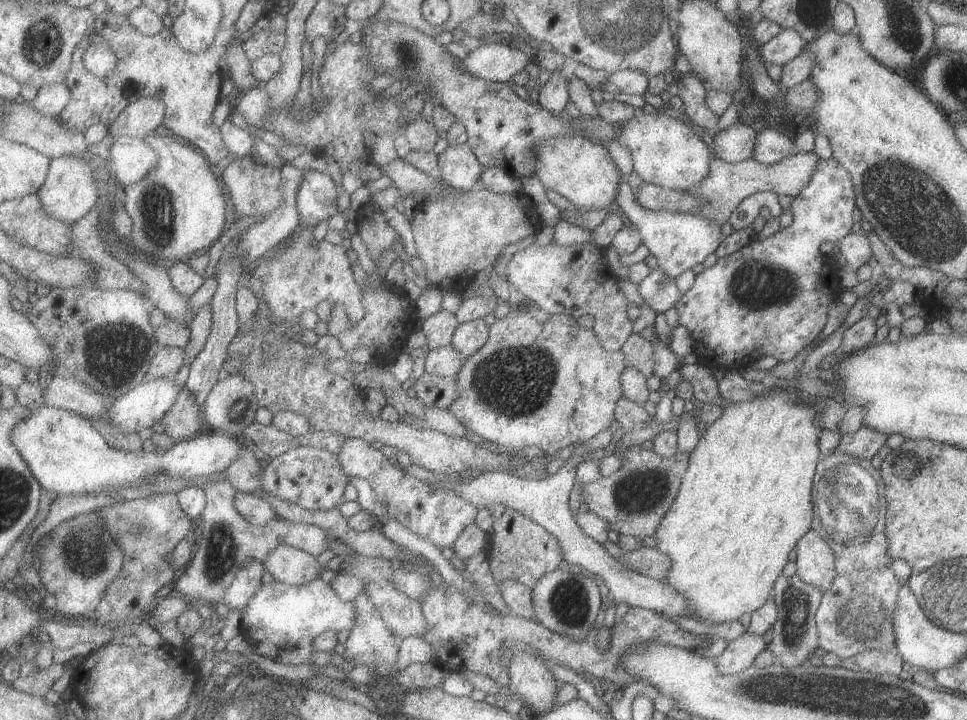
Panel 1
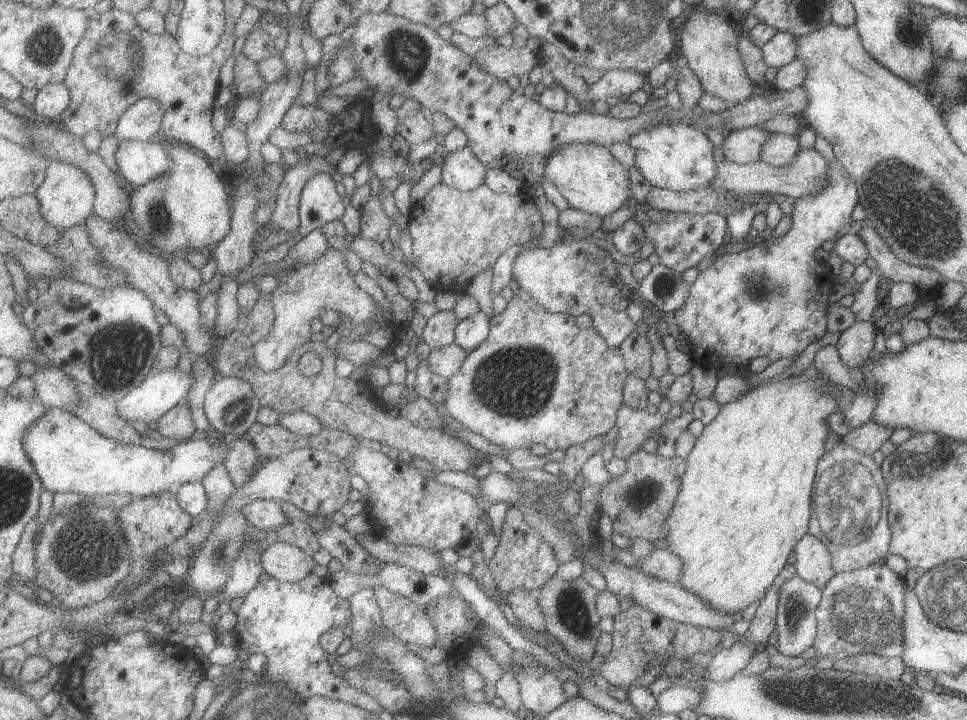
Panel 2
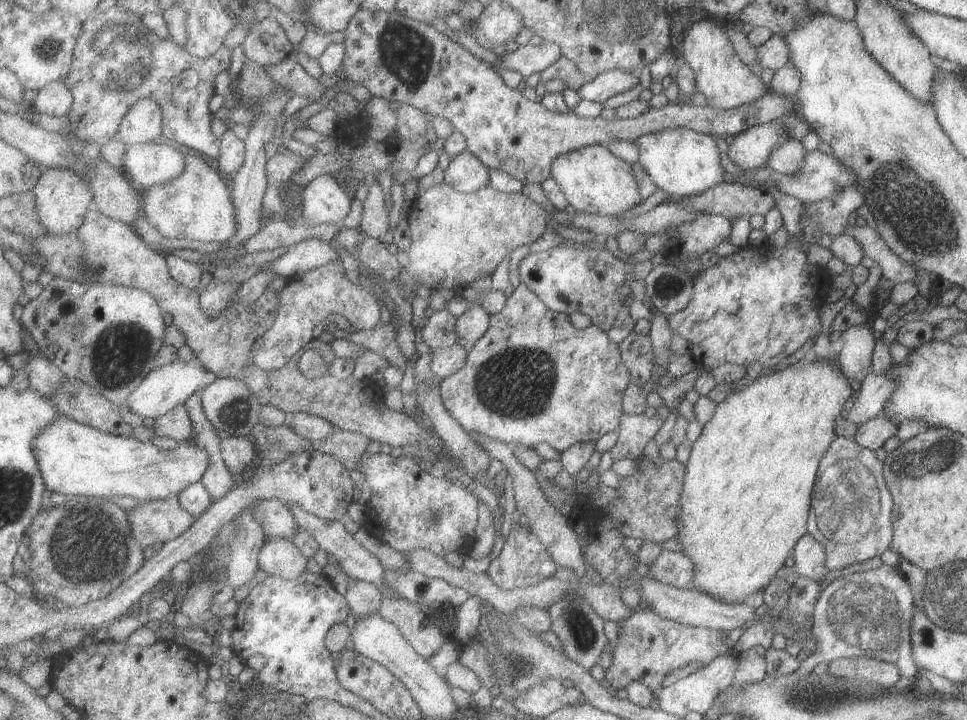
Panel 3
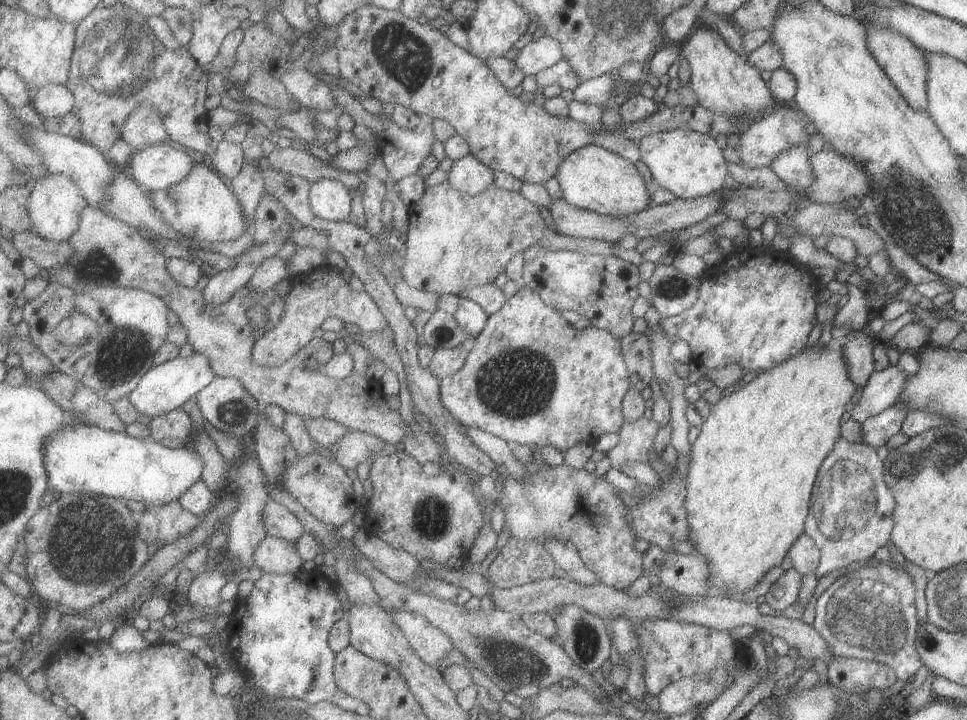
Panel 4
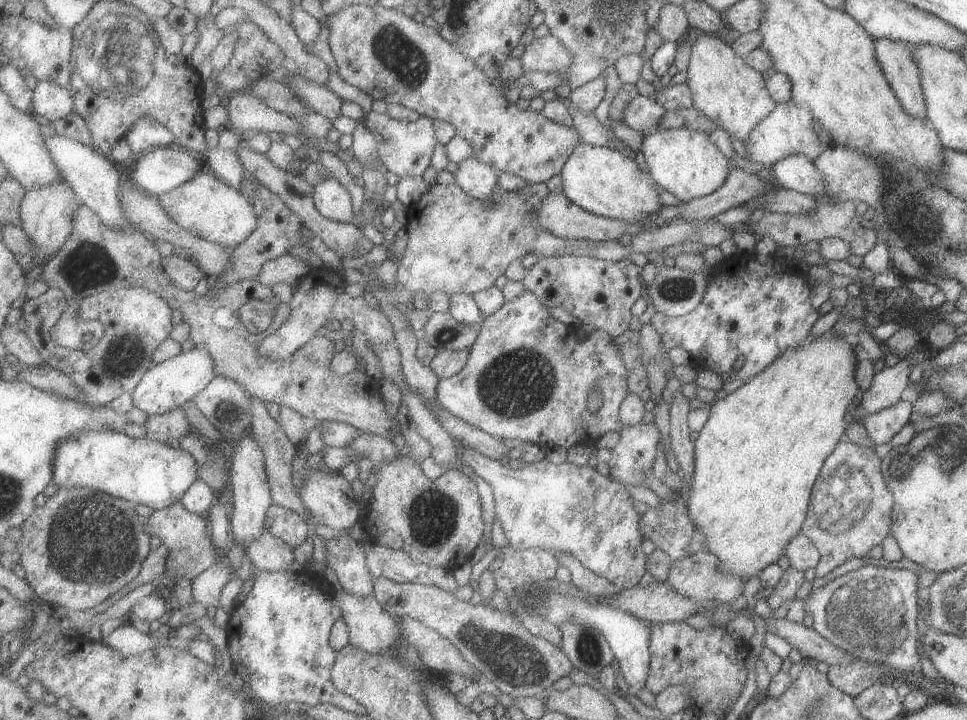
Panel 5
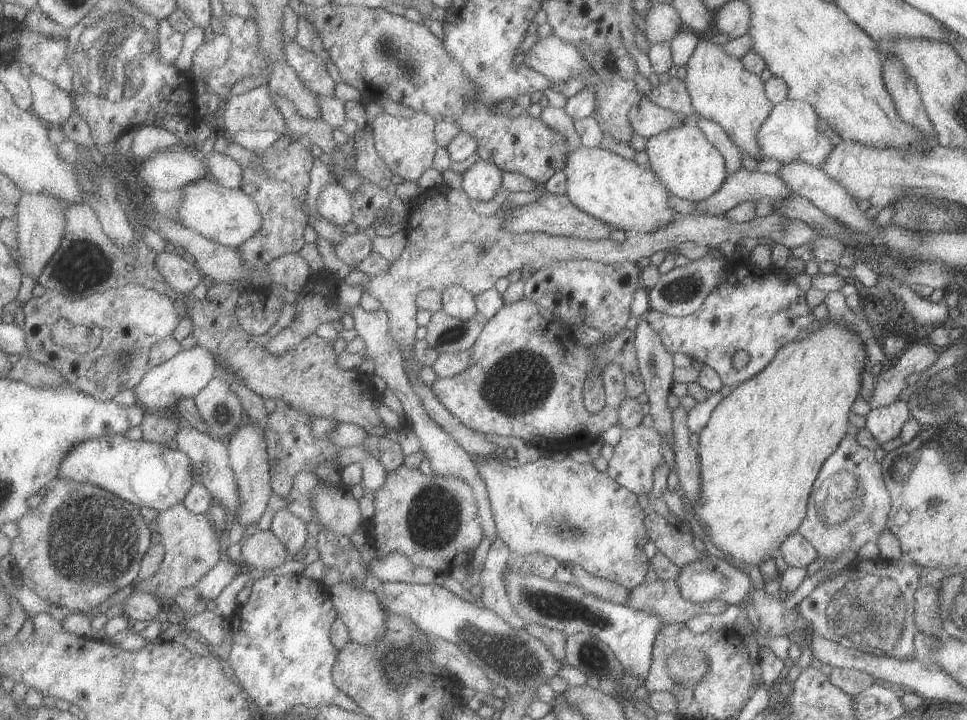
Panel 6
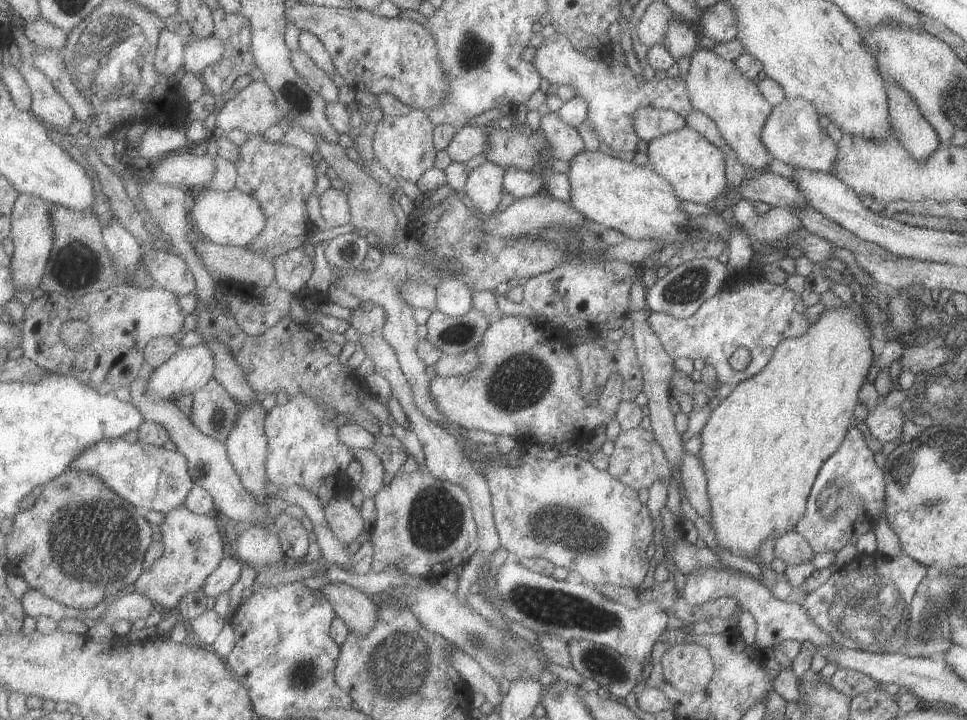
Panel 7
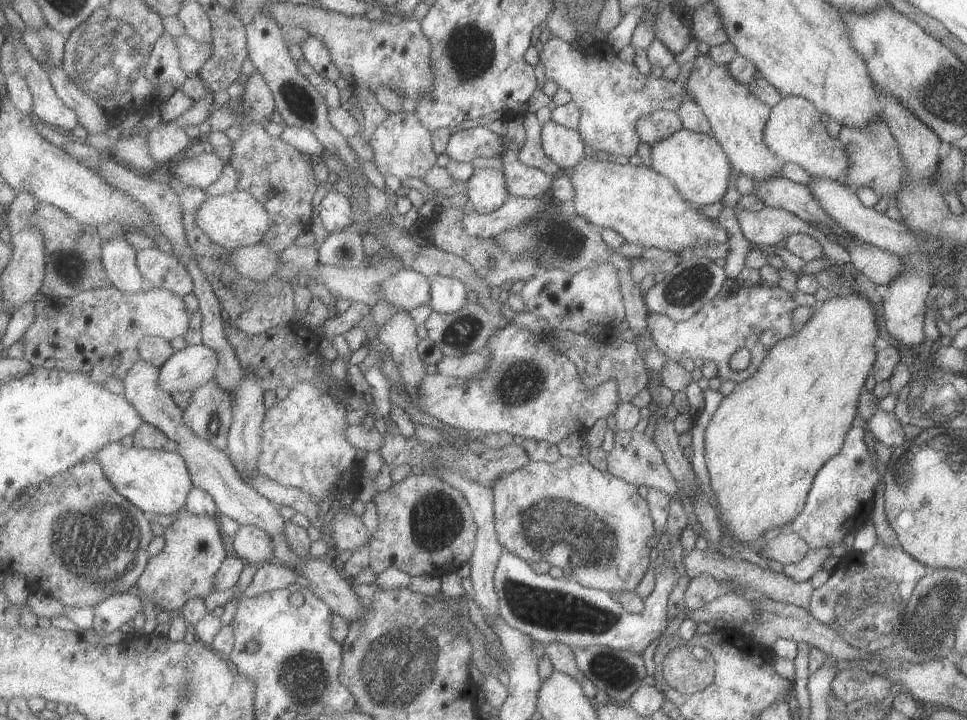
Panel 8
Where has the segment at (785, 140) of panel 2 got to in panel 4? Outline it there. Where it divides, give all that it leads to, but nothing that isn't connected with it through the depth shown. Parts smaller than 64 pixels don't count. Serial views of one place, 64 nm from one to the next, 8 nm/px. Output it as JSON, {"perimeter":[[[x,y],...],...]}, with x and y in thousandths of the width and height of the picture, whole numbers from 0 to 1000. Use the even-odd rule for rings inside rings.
{"perimeter":[[[828,200],[816,203],[814,208],[810,208],[797,222],[795,233],[813,258],[820,258],[820,261],[828,264],[828,261],[837,258],[841,250],[839,231],[835,225],[836,217],[832,203],[828,203]]]}

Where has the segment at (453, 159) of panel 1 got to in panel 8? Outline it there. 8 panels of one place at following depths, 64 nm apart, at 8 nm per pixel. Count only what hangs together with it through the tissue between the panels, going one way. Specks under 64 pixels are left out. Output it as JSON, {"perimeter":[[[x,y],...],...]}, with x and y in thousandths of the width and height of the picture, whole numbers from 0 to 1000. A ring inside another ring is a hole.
{"perimeter":[[[491,235],[483,253],[484,285],[497,297],[516,292],[528,272],[524,264],[524,246],[520,235]]]}

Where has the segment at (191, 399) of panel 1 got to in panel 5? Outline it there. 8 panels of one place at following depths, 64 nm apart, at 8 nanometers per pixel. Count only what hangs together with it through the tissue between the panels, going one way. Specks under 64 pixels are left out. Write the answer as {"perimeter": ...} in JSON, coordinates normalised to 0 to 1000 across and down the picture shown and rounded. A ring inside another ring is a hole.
{"perimeter":[[[183,567],[168,576],[154,576],[149,594],[154,610],[172,615],[179,608],[191,608],[196,601],[198,589],[190,569]]]}

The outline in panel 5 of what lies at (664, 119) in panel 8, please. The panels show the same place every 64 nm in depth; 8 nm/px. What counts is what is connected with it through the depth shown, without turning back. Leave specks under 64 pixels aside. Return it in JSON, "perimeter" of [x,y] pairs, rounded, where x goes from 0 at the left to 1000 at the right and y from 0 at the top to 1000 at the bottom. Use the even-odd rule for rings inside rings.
{"perimeter":[[[660,132],[646,147],[643,167],[657,183],[669,188],[678,182],[686,158],[688,151],[677,136]]]}

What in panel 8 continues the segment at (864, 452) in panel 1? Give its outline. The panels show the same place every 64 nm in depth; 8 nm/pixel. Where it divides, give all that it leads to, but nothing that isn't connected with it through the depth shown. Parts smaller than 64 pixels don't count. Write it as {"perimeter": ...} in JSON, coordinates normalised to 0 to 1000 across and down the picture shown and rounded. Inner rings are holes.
{"perimeter":[[[910,567],[896,583],[896,593],[901,599],[904,610],[922,622],[935,613],[933,592],[932,586],[923,578],[922,571],[916,572]]]}

